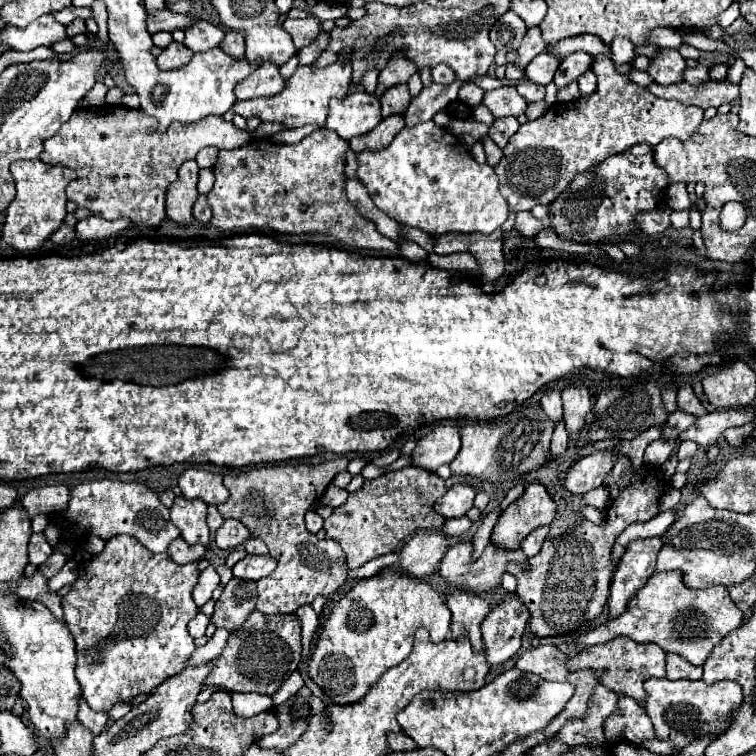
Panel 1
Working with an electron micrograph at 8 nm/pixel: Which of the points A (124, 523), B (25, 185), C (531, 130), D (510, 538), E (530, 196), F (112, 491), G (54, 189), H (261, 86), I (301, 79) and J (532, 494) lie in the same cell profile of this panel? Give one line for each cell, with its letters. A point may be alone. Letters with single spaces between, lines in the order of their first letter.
A F
B G
C E
D J
H
I

